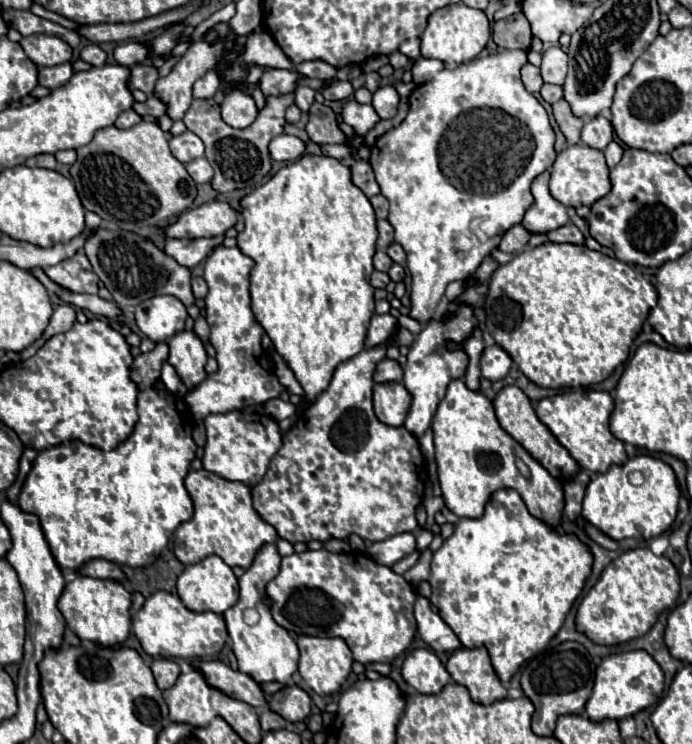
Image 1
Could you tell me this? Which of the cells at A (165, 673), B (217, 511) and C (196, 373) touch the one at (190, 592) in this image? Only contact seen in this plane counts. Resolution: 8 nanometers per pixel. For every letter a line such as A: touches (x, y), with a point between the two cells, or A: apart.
A: apart
B: touches (208, 556)
C: apart

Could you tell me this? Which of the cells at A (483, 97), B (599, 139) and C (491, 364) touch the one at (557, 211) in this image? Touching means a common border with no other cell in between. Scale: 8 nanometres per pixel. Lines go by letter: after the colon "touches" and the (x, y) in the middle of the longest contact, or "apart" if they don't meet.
A: touches (532, 194)
B: apart
C: apart

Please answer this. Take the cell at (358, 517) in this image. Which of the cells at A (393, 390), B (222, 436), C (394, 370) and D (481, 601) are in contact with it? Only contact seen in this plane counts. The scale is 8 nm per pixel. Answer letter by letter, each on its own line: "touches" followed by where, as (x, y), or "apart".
A: touches (375, 413)
B: touches (269, 462)
C: touches (375, 367)
D: apart

